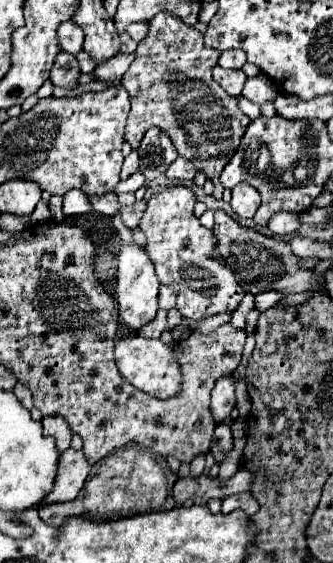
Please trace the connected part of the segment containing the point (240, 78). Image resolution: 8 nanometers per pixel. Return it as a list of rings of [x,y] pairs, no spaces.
[[[213,68],[213,78],[223,86],[223,90],[229,96],[239,96],[247,80],[247,76],[241,70],[225,70],[225,68]]]

